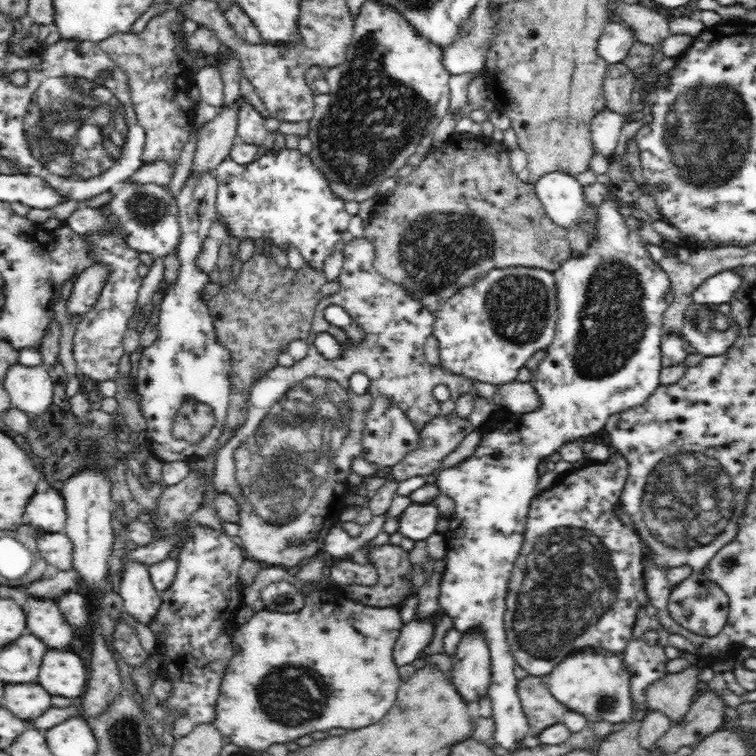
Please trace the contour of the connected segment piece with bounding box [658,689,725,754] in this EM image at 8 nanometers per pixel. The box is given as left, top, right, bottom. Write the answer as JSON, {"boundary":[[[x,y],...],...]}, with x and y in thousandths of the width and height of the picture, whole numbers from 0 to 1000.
{"boundary":[[[935,911],[923,917],[903,954],[898,959],[892,956],[870,980],[889,997],[901,987],[923,984],[934,972],[954,963],[958,933],[955,922],[944,914]]]}

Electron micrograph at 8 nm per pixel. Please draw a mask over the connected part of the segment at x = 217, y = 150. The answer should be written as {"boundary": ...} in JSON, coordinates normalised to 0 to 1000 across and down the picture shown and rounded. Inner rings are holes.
{"boundary":[[[317,128],[310,138],[294,142],[291,149],[263,169],[253,230],[280,229],[303,208],[306,196],[315,187],[315,146],[321,140],[321,132]]]}

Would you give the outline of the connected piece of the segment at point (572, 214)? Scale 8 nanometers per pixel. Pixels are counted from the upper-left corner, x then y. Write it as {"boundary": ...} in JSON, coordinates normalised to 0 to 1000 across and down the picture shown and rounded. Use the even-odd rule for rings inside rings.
{"boundary":[[[729,229],[705,242],[722,282],[743,302],[771,296],[776,313],[783,321],[791,307],[791,274],[775,266],[770,243],[757,231]]]}

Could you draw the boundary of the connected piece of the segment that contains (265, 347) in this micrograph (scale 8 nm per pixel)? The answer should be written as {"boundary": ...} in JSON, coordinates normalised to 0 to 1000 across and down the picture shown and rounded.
{"boundary":[[[362,343],[360,362],[362,362],[362,370],[352,373],[352,376],[307,376],[304,394],[302,394],[302,413],[304,413],[304,418],[294,418],[291,413],[286,413],[283,418],[279,418],[287,451],[306,467],[306,517],[296,570],[312,570],[325,558],[329,516],[343,500],[347,500],[356,489],[369,483],[366,471],[380,464],[380,458],[386,450],[407,447],[409,438],[413,437],[417,406],[427,396],[423,381],[435,372],[426,357],[419,360],[406,347],[405,352],[397,354],[397,357],[388,357],[381,352],[378,354],[368,353]]]}

